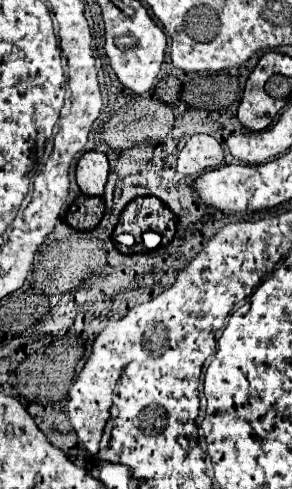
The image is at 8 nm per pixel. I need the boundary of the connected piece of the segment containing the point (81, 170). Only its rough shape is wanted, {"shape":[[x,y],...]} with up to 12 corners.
{"shape":[[90,150],[78,160],[84,194],[102,196],[110,172],[106,154]]}

